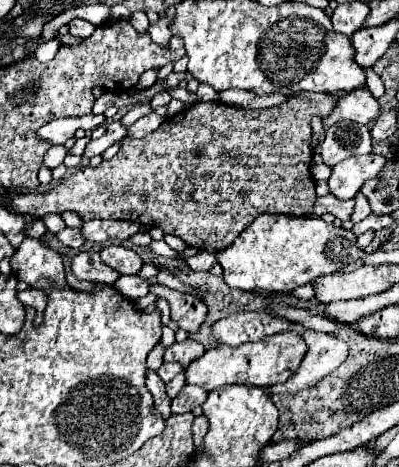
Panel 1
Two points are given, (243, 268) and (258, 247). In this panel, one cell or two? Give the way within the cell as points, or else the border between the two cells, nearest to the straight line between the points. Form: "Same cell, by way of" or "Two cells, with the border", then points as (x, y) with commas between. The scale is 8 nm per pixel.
Same cell, by way of (248, 258)

